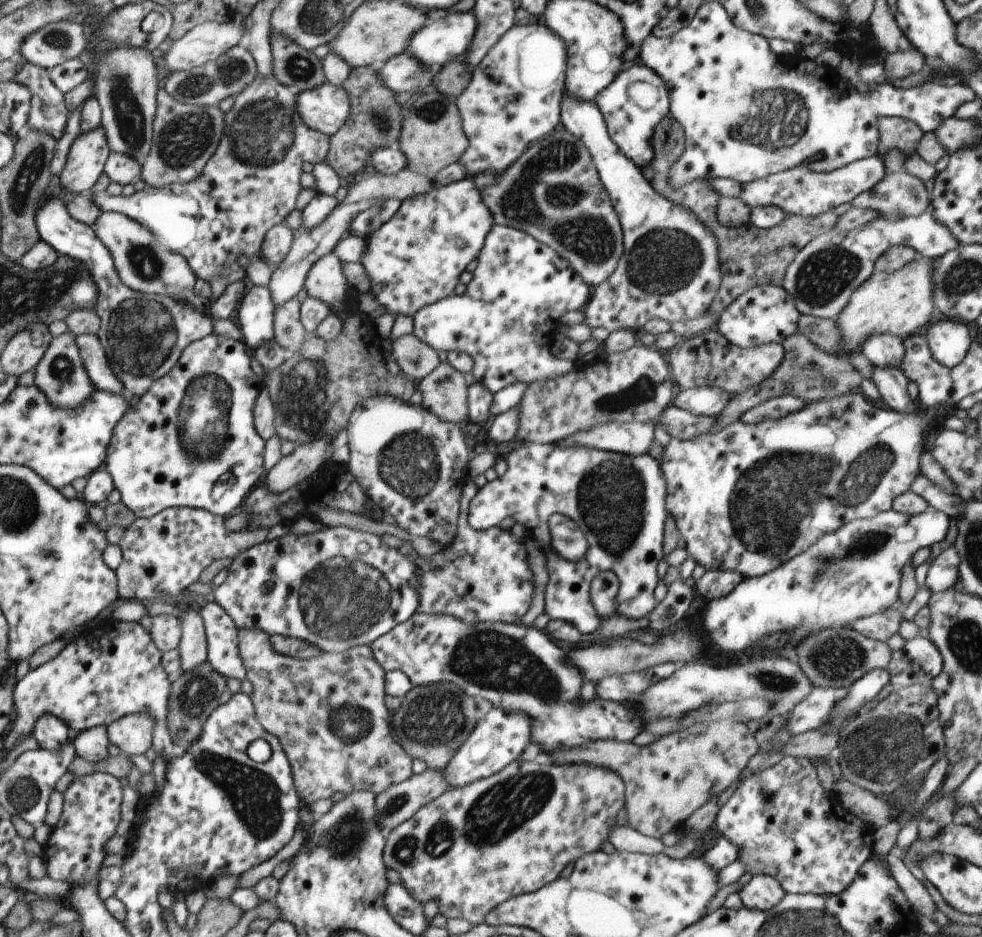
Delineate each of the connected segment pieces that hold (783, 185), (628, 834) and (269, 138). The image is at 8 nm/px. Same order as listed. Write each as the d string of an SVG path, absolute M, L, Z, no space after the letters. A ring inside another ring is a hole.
M878 155L857 160L852 164L826 173L814 172L810 166L802 164L802 166L796 166L790 170L771 174L766 178L744 183L739 198L751 209L754 206L770 204L770 206L782 208L786 215L814 217L832 211L846 202L852 202L856 196L872 190L876 184L882 182L884 176L886 176L886 170Z
M630 825L614 826L610 830L609 841L615 850L627 853L642 853L652 856L653 854L662 853L665 849L661 839L640 834Z
M257 74L256 80L234 97L235 102L226 113L225 134L212 160L205 165L196 181L157 189L147 186L131 196L110 196L106 191L99 192L92 195L92 202L102 211L129 215L156 236L159 246L183 255L197 278L210 284L210 300L214 302L232 282L246 278L245 268L238 265L238 256L253 258L258 254L268 230L284 222L296 208L296 198L303 189L300 185L300 176L304 172L302 164L322 163L328 156L330 136L310 130L302 122L296 110L296 98L298 93L284 88L274 75Z

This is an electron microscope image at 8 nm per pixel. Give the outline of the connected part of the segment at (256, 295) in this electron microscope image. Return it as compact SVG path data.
M251 286L247 288L238 308L238 327L242 341L252 350L275 339L274 318L276 304L270 288Z

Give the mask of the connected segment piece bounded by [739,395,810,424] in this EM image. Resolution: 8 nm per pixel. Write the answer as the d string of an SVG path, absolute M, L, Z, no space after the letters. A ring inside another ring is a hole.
M792 395L774 397L751 408L748 412L744 412L739 421L746 424L756 424L757 422L766 422L766 420L778 420L778 418L786 418L786 416L806 408L808 404L810 401Z

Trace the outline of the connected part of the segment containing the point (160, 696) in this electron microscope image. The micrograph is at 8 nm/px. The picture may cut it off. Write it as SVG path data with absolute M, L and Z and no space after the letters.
M112 622L112 631L105 639L76 638L70 641L58 656L36 670L31 669L14 687L18 718L2 748L8 753L27 736L42 716L54 714L64 720L77 734L96 726L112 725L129 714L148 712L157 726L153 732L153 749L163 756L166 764L172 762L173 737L168 725L168 696L173 686L164 665L164 653L140 623Z

